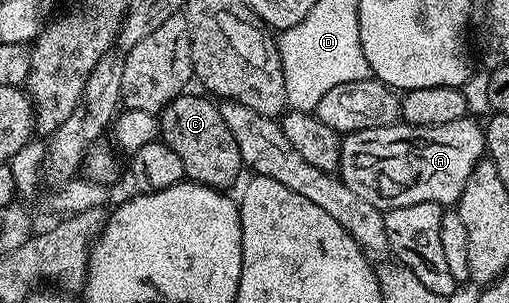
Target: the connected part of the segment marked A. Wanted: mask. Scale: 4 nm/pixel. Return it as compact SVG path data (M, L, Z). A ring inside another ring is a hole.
M473 116L432 127L395 123L348 133L342 137L340 176L348 188L377 209L412 207L412 203L453 206L468 183L468 175L483 160L486 134Z

